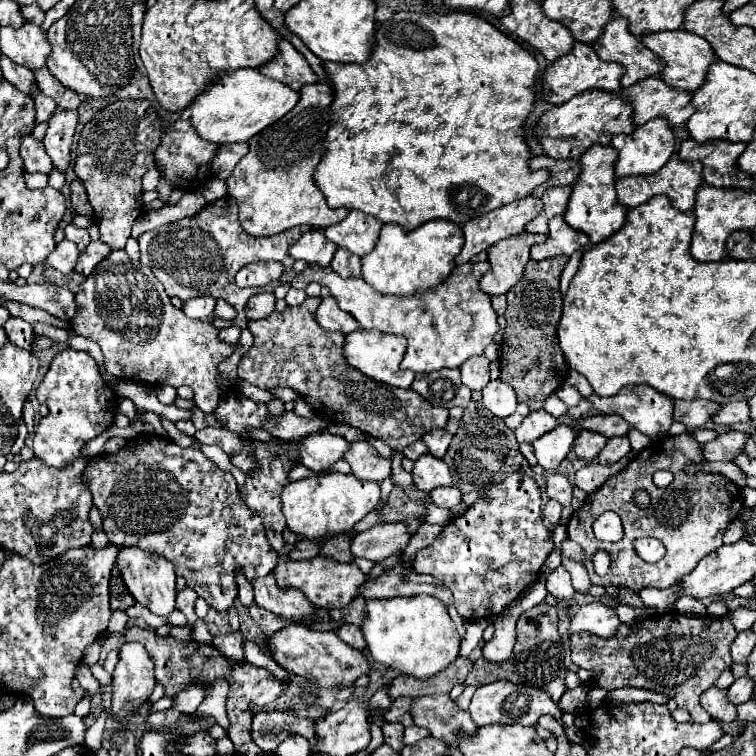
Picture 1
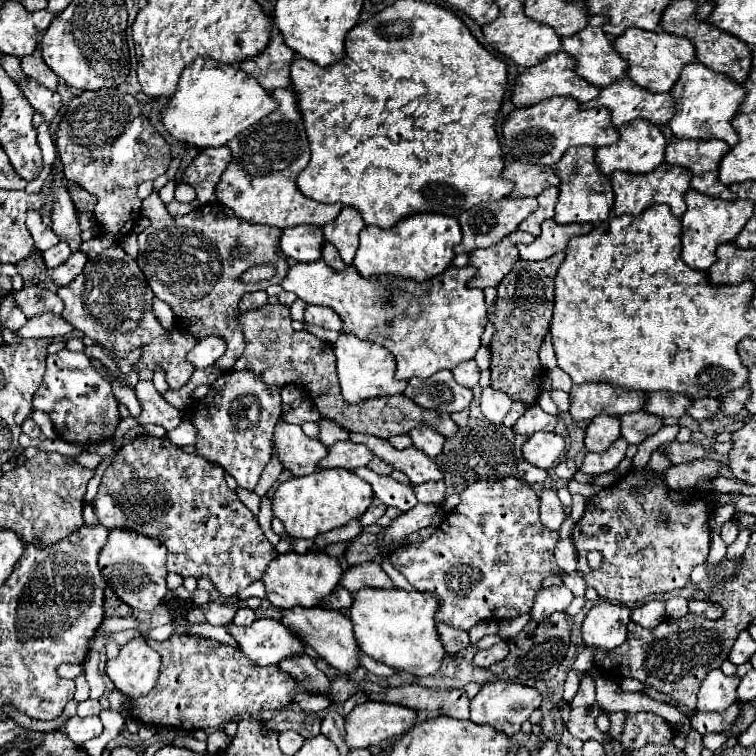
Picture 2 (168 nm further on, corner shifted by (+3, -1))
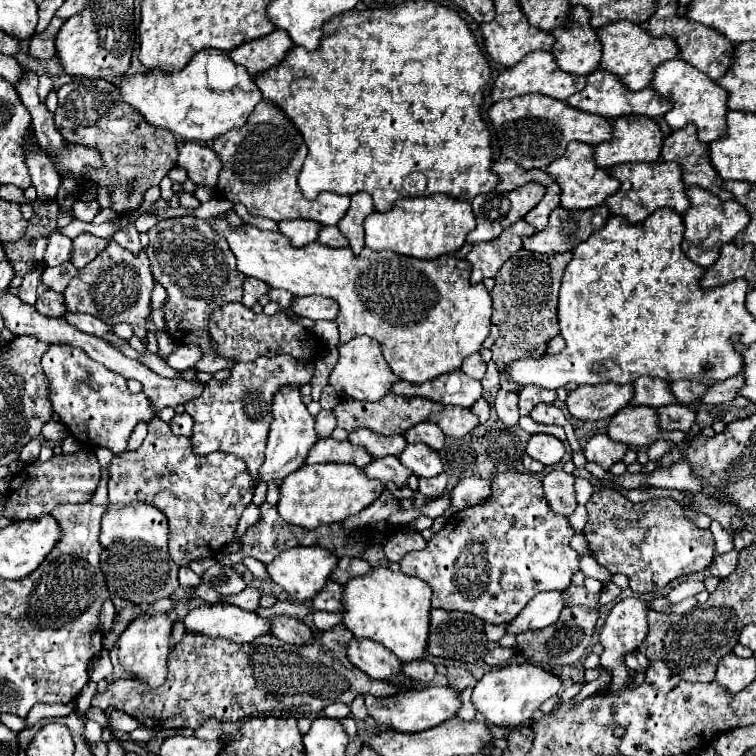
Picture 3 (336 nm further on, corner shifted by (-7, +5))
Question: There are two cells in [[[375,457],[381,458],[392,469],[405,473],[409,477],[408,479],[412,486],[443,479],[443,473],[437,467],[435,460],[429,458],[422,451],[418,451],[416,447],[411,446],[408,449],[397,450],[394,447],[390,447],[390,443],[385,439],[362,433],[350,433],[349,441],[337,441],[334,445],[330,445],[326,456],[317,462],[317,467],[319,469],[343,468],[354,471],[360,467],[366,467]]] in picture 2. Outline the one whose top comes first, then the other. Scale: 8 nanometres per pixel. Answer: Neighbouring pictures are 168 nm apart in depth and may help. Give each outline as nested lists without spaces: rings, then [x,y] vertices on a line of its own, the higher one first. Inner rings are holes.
[[[350,433],[350,440],[365,445],[375,457],[381,458],[392,469],[405,473],[412,486],[443,479],[443,473],[437,467],[435,460],[418,451],[416,447],[397,450],[390,447],[390,443],[385,439],[362,433]]]
[[[337,441],[328,447],[328,452],[323,459],[317,462],[319,469],[343,468],[349,471],[366,467],[375,458],[368,447],[354,443],[354,441]]]

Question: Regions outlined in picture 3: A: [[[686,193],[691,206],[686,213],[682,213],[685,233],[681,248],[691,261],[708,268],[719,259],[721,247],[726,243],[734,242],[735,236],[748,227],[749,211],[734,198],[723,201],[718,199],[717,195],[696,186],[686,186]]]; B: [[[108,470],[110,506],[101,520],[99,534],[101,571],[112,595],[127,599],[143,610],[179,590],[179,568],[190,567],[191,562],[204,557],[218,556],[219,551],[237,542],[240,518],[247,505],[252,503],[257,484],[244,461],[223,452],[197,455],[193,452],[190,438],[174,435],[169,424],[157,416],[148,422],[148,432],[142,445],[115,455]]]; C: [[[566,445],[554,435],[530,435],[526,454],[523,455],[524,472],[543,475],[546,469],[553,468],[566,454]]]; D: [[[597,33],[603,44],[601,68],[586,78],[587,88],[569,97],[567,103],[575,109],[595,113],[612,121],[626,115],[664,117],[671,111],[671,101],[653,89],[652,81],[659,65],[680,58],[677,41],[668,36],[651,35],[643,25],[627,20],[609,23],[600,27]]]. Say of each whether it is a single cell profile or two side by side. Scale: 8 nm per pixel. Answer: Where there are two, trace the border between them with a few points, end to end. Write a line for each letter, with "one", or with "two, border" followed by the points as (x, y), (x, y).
A: one
B: two, border (110, 506), (143, 503), (157, 508), (166, 518), (168, 525), (168, 555), (180, 567)
C: two, border (525, 454), (539, 460), (547, 468)
D: two, border (600, 68), (605, 68), (616, 74), (631, 90), (651, 86)

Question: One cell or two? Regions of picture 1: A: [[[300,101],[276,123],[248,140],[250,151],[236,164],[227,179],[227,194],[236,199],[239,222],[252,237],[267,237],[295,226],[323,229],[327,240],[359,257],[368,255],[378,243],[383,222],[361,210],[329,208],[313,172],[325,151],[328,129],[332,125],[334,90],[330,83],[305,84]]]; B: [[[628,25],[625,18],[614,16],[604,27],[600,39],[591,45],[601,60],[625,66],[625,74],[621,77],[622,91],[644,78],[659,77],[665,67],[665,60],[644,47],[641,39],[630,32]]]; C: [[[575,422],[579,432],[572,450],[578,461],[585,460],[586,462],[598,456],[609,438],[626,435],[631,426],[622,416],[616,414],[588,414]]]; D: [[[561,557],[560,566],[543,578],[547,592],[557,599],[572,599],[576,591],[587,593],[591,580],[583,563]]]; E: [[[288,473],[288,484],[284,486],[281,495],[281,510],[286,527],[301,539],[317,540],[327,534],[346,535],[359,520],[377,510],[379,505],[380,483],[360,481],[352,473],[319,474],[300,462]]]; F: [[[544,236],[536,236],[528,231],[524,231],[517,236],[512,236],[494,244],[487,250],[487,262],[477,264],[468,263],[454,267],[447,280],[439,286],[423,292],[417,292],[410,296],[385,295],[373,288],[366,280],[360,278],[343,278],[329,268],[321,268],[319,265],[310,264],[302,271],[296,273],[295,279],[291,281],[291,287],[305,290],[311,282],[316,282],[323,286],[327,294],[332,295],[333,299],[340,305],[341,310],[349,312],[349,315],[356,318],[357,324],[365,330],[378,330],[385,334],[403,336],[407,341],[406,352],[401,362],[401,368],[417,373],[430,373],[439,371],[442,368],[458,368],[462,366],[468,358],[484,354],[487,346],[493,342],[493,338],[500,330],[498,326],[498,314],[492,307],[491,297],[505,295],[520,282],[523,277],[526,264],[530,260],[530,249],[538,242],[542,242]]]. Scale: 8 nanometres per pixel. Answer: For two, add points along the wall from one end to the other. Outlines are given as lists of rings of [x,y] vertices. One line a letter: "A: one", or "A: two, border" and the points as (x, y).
A: two, border (349, 210), (340, 221), (323, 229)
B: one
C: two, border (579, 431), (590, 429), (598, 431), (608, 438)
D: two, border (561, 564), (568, 572), (571, 586), (575, 591)
E: two, border (319, 474), (303, 478), (288, 482)
F: two, border (487, 262), (489, 267), (481, 276), (478, 284), (491, 296)

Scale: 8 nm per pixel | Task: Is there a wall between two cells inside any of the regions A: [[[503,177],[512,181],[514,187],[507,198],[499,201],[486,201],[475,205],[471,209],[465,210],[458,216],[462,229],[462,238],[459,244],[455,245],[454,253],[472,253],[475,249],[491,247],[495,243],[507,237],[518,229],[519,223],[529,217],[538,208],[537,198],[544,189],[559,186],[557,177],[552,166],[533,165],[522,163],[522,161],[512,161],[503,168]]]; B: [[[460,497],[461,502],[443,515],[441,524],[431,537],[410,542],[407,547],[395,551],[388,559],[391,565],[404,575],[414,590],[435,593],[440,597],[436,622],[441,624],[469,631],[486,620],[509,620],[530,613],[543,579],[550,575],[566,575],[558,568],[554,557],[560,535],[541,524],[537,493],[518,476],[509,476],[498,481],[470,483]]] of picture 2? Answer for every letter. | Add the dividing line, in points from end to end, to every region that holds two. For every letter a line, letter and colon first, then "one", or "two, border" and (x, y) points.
A: two, border (507, 196), (511, 198), (525, 196), (535, 198)
B: one

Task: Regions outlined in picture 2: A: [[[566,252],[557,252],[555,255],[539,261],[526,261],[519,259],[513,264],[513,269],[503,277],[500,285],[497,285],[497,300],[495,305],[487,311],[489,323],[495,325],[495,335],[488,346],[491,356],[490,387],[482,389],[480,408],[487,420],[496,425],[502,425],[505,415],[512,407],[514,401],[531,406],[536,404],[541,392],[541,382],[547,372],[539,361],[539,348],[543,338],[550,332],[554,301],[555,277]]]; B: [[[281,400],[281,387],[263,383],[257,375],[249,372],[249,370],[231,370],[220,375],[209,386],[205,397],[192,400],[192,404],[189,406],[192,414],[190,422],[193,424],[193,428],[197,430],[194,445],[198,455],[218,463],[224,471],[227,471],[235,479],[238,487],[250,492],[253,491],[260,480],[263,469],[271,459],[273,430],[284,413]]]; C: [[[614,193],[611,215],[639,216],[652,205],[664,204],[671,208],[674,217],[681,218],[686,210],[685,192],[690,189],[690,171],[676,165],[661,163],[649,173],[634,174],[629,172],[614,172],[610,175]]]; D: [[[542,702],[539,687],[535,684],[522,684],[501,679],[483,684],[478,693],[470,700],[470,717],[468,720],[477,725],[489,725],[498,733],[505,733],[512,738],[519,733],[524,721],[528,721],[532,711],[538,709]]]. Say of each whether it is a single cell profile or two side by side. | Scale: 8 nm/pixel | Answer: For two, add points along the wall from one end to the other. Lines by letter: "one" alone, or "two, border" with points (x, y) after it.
A: two, border (490, 386), (506, 392), (513, 402)
B: one
C: one
D: one

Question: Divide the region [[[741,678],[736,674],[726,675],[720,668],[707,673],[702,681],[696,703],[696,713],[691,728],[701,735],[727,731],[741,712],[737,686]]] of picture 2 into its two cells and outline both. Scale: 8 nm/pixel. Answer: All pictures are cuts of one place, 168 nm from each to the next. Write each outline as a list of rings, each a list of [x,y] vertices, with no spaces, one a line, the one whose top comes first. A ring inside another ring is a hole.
[[[720,668],[709,671],[698,693],[696,712],[719,712],[731,707],[738,702],[736,692],[740,681],[736,674],[726,675]]]
[[[736,702],[731,707],[728,707],[728,709],[725,709],[725,711],[711,713],[696,712],[690,718],[691,728],[701,735],[727,731],[737,720],[741,708],[742,703]]]

